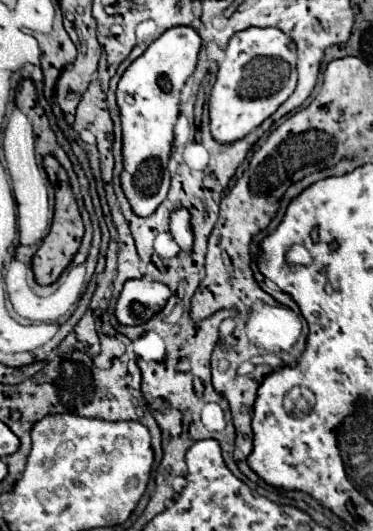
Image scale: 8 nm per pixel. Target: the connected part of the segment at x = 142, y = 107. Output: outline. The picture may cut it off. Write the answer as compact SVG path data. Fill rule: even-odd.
M176 25L164 31L156 41L152 41L148 49L136 61L130 63L130 67L118 81L116 99L124 133L124 171L120 181L134 213L140 217L152 215L166 199L170 185L168 157L174 141L174 123L178 117L180 91L186 79L196 69L200 47L202 39L192 27ZM124 95L126 99L130 97L132 103L124 101Z

